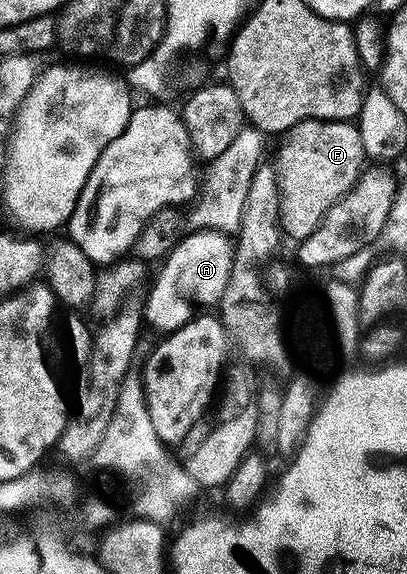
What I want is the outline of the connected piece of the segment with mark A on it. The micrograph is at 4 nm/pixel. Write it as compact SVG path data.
M196 231L180 240L162 264L163 268L144 302L144 322L161 335L173 334L192 322L203 310L220 306L234 269L236 246L230 236Z

